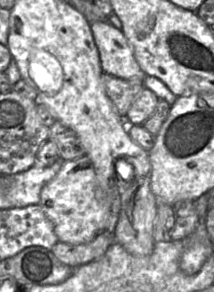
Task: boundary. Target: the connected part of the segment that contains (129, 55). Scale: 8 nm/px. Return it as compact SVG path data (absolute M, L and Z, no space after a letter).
M105 20L91 23L91 31L105 74L122 79L145 78L146 74L137 63L122 29L115 28Z

